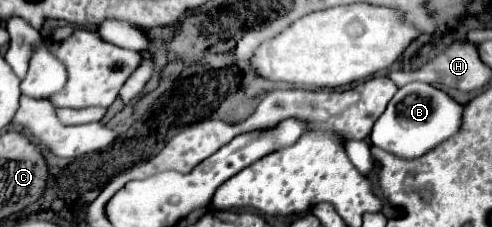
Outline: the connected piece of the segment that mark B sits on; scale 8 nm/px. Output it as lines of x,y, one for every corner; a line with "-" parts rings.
409,83
395,93
385,113
375,121
371,143
405,159
421,157
441,141
457,133
461,125
461,111
463,105
453,101
447,93
427,83

